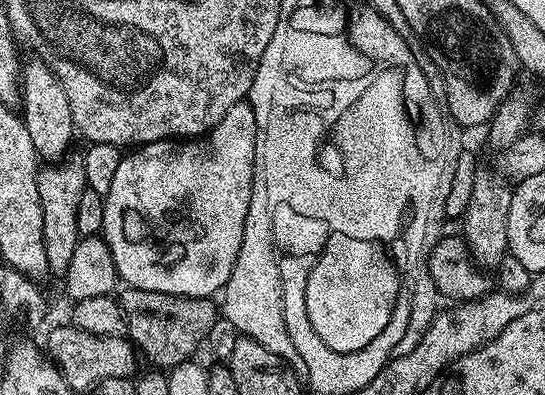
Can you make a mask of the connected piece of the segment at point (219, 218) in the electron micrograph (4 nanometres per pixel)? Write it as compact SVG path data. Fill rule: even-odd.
M249 100L236 103L236 107L228 107L228 115L220 119L210 128L209 133L201 139L182 139L169 141L153 141L135 148L123 156L122 162L112 178L112 185L104 197L104 223L101 238L106 242L112 255L112 263L118 272L118 280L123 286L140 291L160 291L173 297L208 297L221 294L228 283L228 275L232 275L232 267L236 263L236 255L240 251L240 239L244 237L244 219L248 219L248 203L252 199L252 191L256 186L256 115L252 111Z

